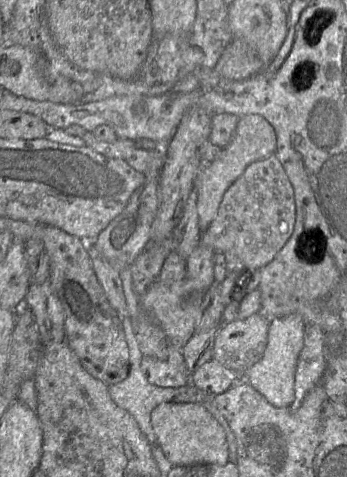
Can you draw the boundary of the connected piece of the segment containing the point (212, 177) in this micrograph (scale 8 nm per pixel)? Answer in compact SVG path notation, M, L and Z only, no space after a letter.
M260 115L241 116L229 145L210 163L200 167L195 186L197 189L197 210L200 230L205 232L215 219L220 203L227 189L243 174L251 163L275 154L276 134L270 123Z

